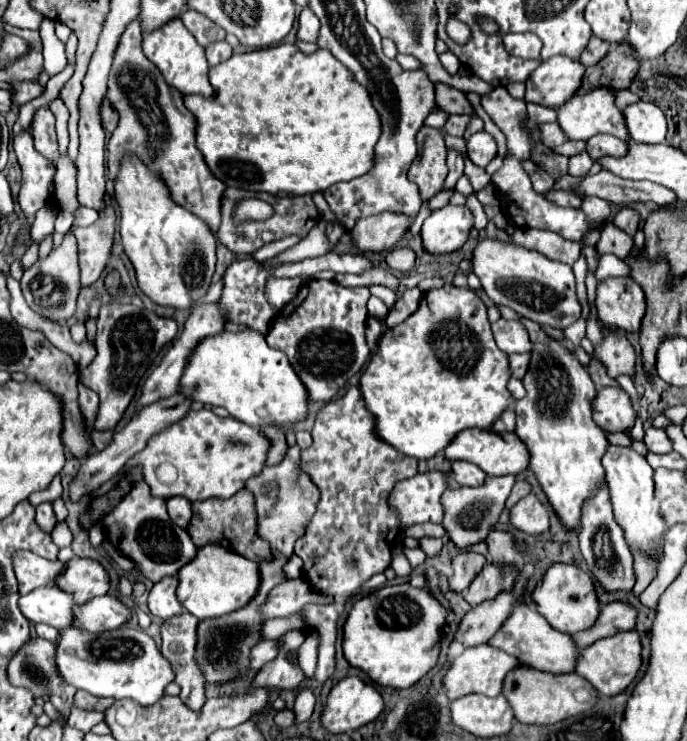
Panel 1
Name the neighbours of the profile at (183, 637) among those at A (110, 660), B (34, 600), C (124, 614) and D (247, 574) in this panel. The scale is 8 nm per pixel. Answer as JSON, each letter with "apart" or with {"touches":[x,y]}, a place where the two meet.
{"A":{"touches":[168,664]},"B":"apart","C":"apart","D":{"touches":[192,614]}}

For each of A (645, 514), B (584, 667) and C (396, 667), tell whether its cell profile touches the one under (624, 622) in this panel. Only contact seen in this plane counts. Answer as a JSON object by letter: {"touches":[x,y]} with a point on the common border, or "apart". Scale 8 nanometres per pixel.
{"A":"apart","B":{"touches":[608,636]},"C":"apart"}

